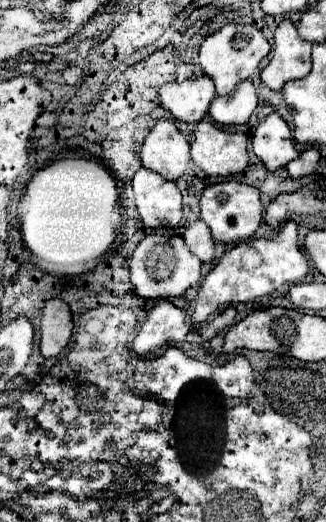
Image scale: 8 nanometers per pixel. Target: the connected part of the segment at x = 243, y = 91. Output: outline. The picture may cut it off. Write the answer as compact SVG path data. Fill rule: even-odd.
M250 80L238 84L238 88L230 96L216 96L214 104L210 104L210 116L216 126L240 126L248 124L252 112L256 110L256 90Z

